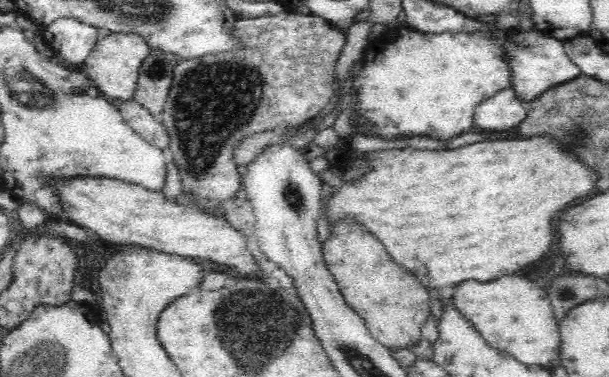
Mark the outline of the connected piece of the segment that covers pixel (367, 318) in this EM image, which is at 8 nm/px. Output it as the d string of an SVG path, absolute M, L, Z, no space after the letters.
M346 218L330 228L330 237L323 242L325 268L339 286L348 306L358 313L369 333L389 351L412 350L422 342L422 326L432 316L428 289L420 286L414 276L394 266L390 254L376 238L354 230L354 222Z

